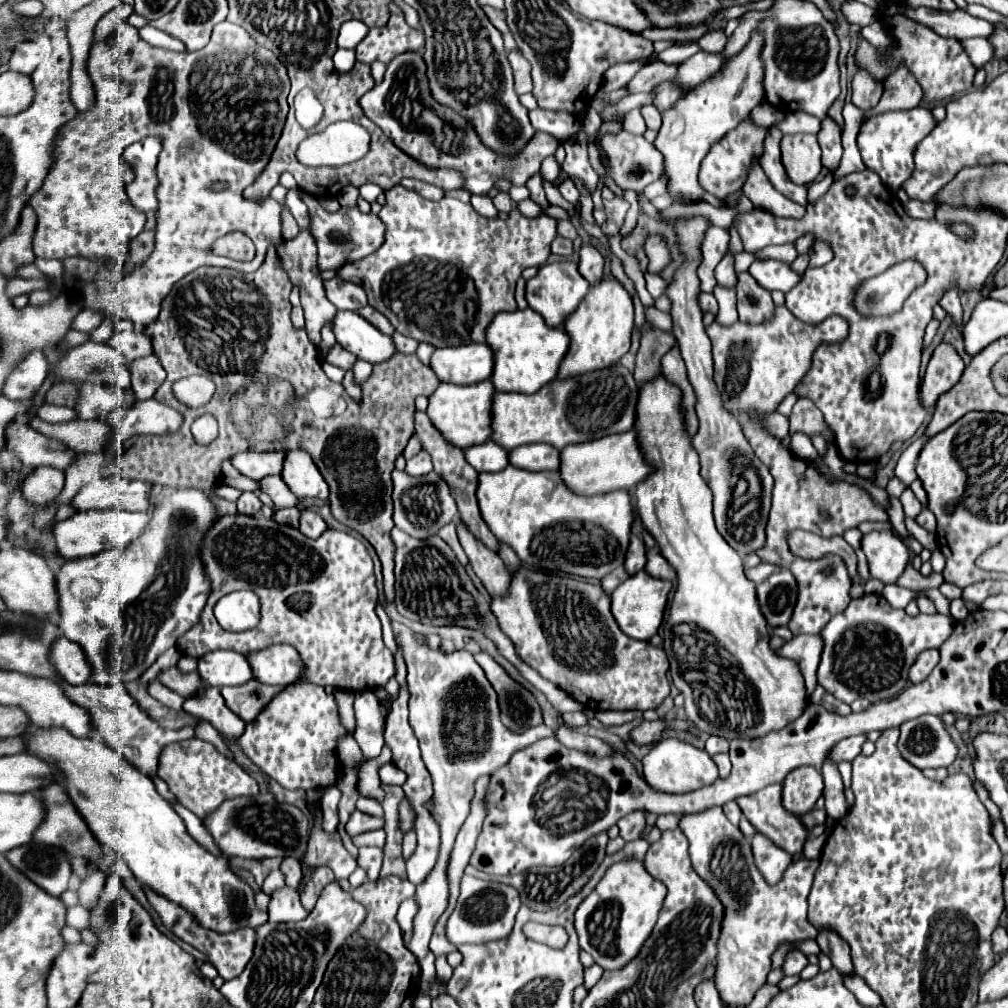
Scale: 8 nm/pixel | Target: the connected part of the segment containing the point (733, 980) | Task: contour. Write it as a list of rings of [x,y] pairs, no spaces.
[[[712,807],[700,813],[690,813],[680,819],[680,829],[688,837],[690,843],[690,859],[694,871],[714,889],[716,897],[724,905],[724,919],[720,937],[716,943],[718,955],[716,955],[716,989],[720,993],[720,999],[724,1003],[736,1003],[740,1007],[746,1007],[754,993],[766,983],[766,977],[772,969],[772,953],[784,943],[784,941],[802,941],[802,939],[814,939],[818,929],[808,921],[808,893],[814,881],[814,873],[820,864],[819,859],[806,859],[801,857],[792,861],[788,869],[784,871],[782,879],[776,885],[770,885],[762,873],[758,871],[752,855],[752,847],[748,839],[740,833],[738,827],[734,827],[726,815],[722,813],[722,807]]]

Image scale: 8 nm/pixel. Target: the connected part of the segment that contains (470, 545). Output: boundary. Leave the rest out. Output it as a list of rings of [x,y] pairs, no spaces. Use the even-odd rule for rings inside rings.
[[[458,523],[458,529],[460,529],[460,543],[470,559],[470,565],[478,575],[478,579],[482,581],[482,585],[486,587],[486,591],[490,593],[490,597],[496,599],[506,597],[512,575],[508,573],[504,561],[488,547],[484,547],[482,541],[476,541],[476,537],[472,537],[472,533],[468,533],[468,529],[464,529],[462,523]]]

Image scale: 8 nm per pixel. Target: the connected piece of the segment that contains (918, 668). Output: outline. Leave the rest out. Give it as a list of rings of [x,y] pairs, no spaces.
[[[928,649],[928,651],[920,653],[920,657],[916,659],[916,663],[910,669],[910,681],[912,683],[924,681],[932,673],[932,669],[938,665],[938,661],[940,661],[940,651],[938,649]]]

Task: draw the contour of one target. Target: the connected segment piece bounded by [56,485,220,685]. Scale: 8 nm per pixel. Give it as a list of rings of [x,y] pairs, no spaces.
[[[152,485],[150,497],[152,507],[146,511],[150,521],[144,527],[138,545],[130,543],[122,553],[108,549],[92,557],[70,559],[56,575],[60,605],[58,627],[70,641],[76,641],[84,649],[92,665],[90,683],[96,685],[136,681],[156,661],[156,657],[174,647],[178,637],[182,637],[200,621],[202,609],[210,595],[210,579],[206,575],[200,549],[204,545],[204,537],[220,519],[218,507],[212,503],[208,493],[194,487]]]

